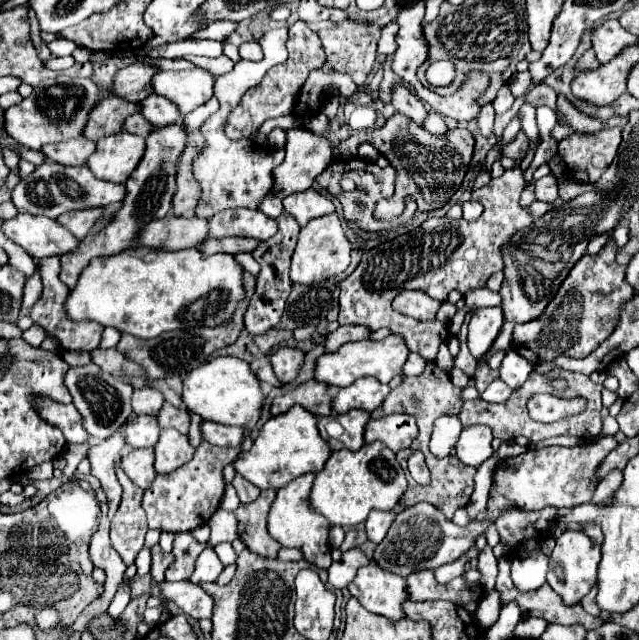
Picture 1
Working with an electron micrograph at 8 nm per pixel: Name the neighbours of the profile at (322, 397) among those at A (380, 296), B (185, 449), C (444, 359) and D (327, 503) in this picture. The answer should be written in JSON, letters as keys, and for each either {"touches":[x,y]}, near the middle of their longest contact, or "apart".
{"A":"apart","B":"apart","C":"apart","D":"apart"}

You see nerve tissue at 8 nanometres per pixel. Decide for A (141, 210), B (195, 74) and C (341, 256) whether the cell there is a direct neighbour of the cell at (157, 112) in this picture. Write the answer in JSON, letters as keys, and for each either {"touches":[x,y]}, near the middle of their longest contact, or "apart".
{"A":{"touches":[168,125]},"B":{"touches":[171,102]},"C":"apart"}

